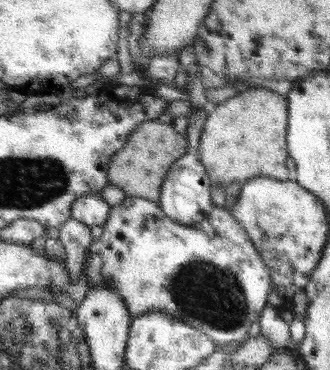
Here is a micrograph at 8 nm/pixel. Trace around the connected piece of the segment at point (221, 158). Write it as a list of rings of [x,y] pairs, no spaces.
[[[253,87],[211,108],[199,140],[198,154],[212,185],[228,186],[231,182],[249,181],[256,177],[288,180],[286,170],[286,98],[264,87]]]

